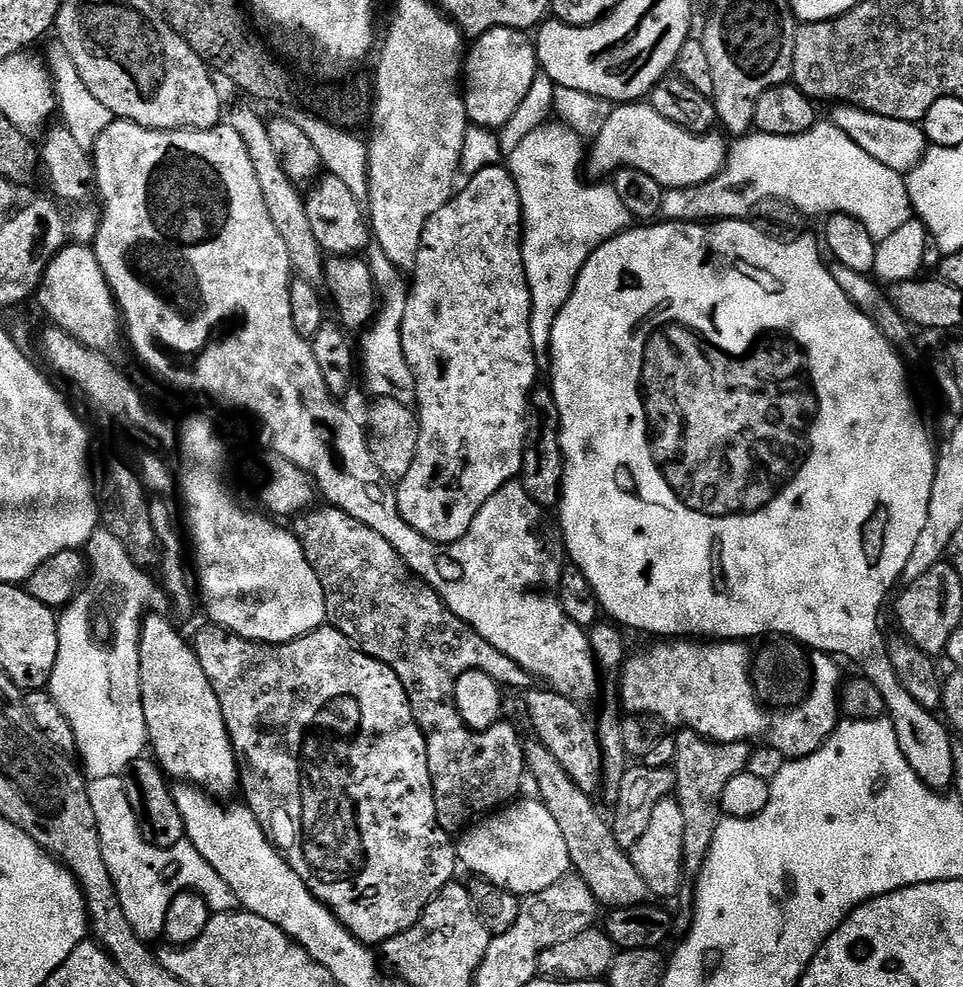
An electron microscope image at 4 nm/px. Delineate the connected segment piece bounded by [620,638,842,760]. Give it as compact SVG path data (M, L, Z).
M676 638L671 642L656 642L653 648L648 648L645 652L634 651L624 661L624 667L620 678L620 700L622 701L622 708L625 713L628 714L643 714L646 716L655 716L660 721L663 721L665 725L671 726L676 730L687 730L689 732L696 732L705 740L713 740L715 744L739 744L741 742L756 742L760 735L768 728L768 740L767 743L771 747L778 749L782 755L788 760L801 760L806 758L810 754L817 752L819 748L830 738L830 734L836 729L838 723L838 689L841 687L842 679L840 680L840 668L835 664L837 661L828 654L816 654L811 657L810 667L812 669L812 679L810 681L810 687L808 695L805 696L801 704L795 705L787 710L777 711L776 717L768 724L768 716L765 705L761 703L756 695L756 690L752 682L752 662L754 659L753 653L748 653L749 645L744 642L693 642L688 638Z

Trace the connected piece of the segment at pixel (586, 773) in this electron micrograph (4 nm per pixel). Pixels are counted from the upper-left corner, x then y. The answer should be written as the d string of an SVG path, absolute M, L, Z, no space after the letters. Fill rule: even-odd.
M536 686L532 693L524 700L524 708L528 711L528 720L532 723L532 732L539 743L546 746L546 750L550 750L550 754L554 754L554 758L558 758L558 762L562 762L562 770L566 774L570 774L570 778L574 782L574 786L578 786L578 790L589 794L596 794L601 791L604 782L603 768L603 752L602 746L599 745L599 734L597 725L583 712L581 705L575 700L566 698L562 694L552 691L547 686Z

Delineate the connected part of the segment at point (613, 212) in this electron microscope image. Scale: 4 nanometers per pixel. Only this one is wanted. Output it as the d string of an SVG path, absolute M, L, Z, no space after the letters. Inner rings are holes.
M538 74L530 85L530 90L526 93L526 98L522 99L522 104L518 106L510 120L506 122L504 127L499 129L498 135L501 144L501 150L506 157L506 167L509 174L514 178L514 182L518 186L518 194L520 195L520 205L524 211L522 221L522 247L524 250L524 269L526 270L526 278L530 286L530 298L532 299L532 309L530 310L530 338L534 342L534 354L536 355L536 363L541 369L548 370L552 366L552 331L554 330L554 322L558 318L558 314L562 310L562 306L566 306L566 302L570 298L570 294L576 285L578 274L582 270L582 266L586 266L586 262L590 258L590 254L594 254L594 250L598 250L607 240L612 240L621 232L629 227L630 217L626 206L622 206L622 198L618 198L615 187L608 182L596 182L600 184L583 184L580 181L580 167L586 164L586 144L583 139L574 130L568 128L567 124L561 122L553 122L554 124L544 124L548 120L548 116L553 115L555 106L555 90L556 85L552 80L543 74Z

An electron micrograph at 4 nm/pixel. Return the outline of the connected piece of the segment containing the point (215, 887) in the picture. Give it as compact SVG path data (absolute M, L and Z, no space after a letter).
M123 775L89 779L87 786L90 806L94 809L94 818L98 822L98 838L102 842L102 858L106 862L106 870L110 870L112 885L116 888L122 906L122 914L126 914L126 922L130 922L130 927L134 929L134 934L138 934L138 938L153 942L152 940L159 941L163 937L170 902L174 902L174 898L178 898L178 894L183 892L196 892L206 901L213 913L234 912L240 908L240 902L234 890L230 890L230 886L226 884L226 878L222 878L222 874L218 874L218 870L214 870L214 866L210 866L210 862L206 862L206 858L198 854L193 844L181 842L172 848L159 848L146 842L140 832L136 815L132 813Z

